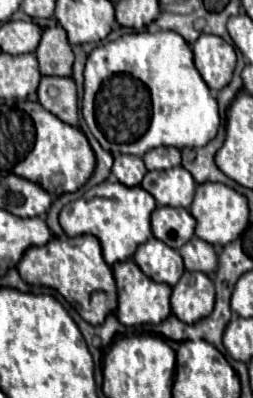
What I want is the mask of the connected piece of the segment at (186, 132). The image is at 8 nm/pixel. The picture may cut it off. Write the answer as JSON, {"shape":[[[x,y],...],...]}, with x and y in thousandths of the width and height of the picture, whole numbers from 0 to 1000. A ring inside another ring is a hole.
{"shape":[[[684,75],[486,85],[478,95],[368,121],[336,161],[336,236],[320,256],[328,296],[423,382],[565,392],[621,367],[771,372],[850,347],[866,322],[858,251],[763,161],[755,116]]]}

